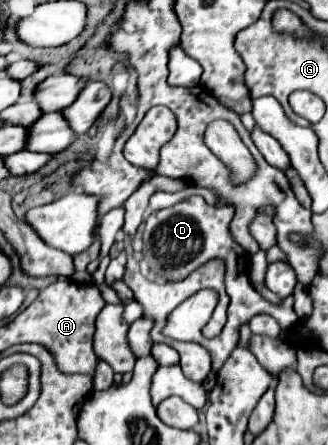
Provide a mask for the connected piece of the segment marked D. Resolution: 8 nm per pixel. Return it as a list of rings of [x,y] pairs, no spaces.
[[[190,196],[188,200],[182,200],[172,208],[164,208],[164,210],[150,214],[146,220],[144,232],[142,232],[142,242],[144,242],[144,248],[142,248],[144,258],[142,260],[146,260],[150,274],[158,280],[172,282],[172,280],[186,278],[192,270],[204,266],[204,262],[210,262],[214,258],[220,258],[224,262],[224,266],[226,266],[224,284],[226,284],[226,292],[230,296],[228,320],[216,338],[202,338],[200,340],[200,344],[208,352],[212,352],[210,356],[212,356],[214,372],[220,370],[220,366],[224,366],[224,362],[228,360],[232,350],[238,346],[240,328],[242,328],[242,324],[250,322],[252,316],[268,314],[268,316],[278,320],[280,328],[292,328],[298,322],[298,316],[292,310],[294,296],[288,296],[280,304],[272,304],[272,302],[264,300],[250,286],[250,282],[248,282],[248,254],[232,240],[232,236],[228,232],[228,224],[230,224],[232,216],[234,216],[234,210],[228,206],[214,208],[214,206],[208,206],[202,196]]]

